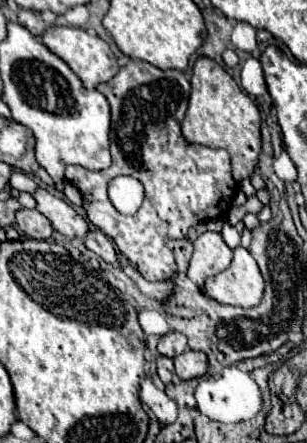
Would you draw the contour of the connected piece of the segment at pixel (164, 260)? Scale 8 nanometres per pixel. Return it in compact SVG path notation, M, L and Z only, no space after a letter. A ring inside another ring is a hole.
M129 61L121 71L107 83L101 83L97 87L111 105L111 155L113 165L105 171L87 171L79 165L69 165L65 169L65 177L69 183L73 183L81 195L83 195L83 209L89 217L89 221L103 231L113 243L115 249L129 259L131 265L139 269L139 273L149 281L159 279L171 279L171 275L177 271L175 259L171 249L167 247L167 239L183 239L189 231L189 227L209 219L209 217L223 217L225 209L231 209L233 193L237 191L237 183L231 177L231 165L229 165L229 153L225 149L211 149L203 145L189 145L181 137L181 119L187 111L189 101L189 79L185 71L177 69L157 69L151 63L145 61ZM117 175L131 175L137 177L145 187L145 201L141 209L133 217L123 217L115 207L111 207L111 201L107 197L107 183Z

